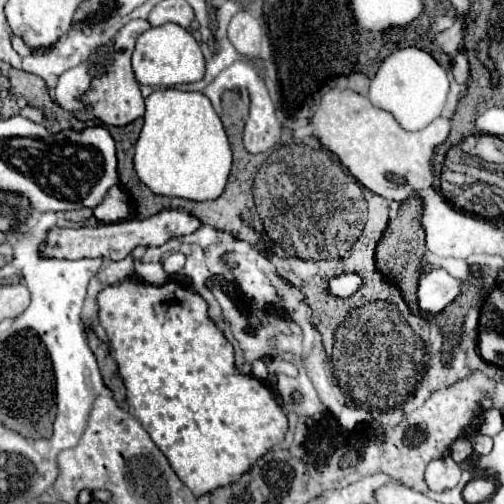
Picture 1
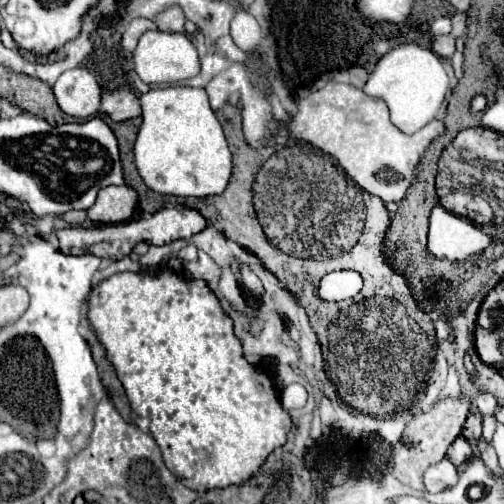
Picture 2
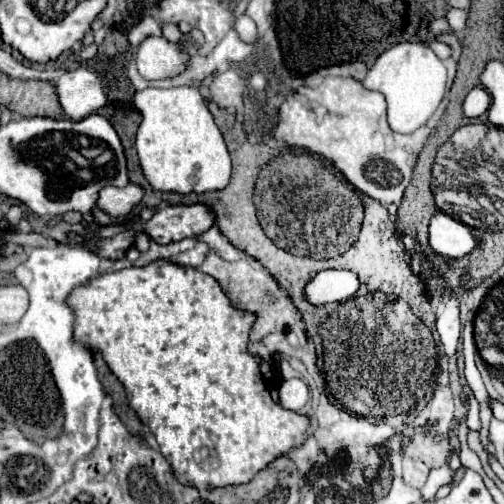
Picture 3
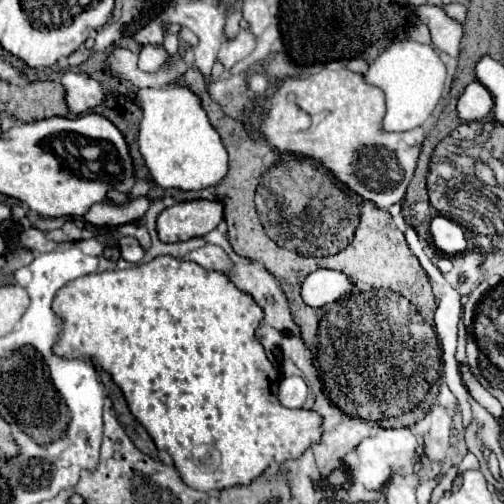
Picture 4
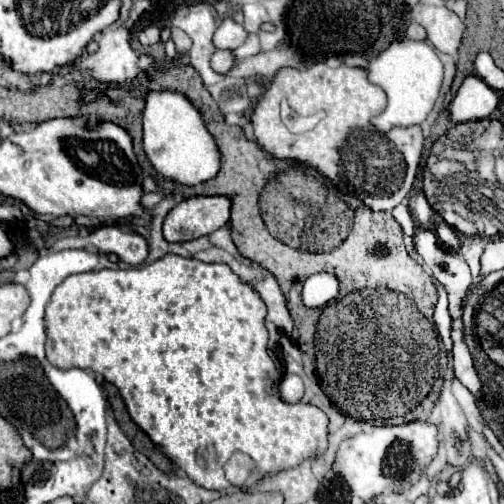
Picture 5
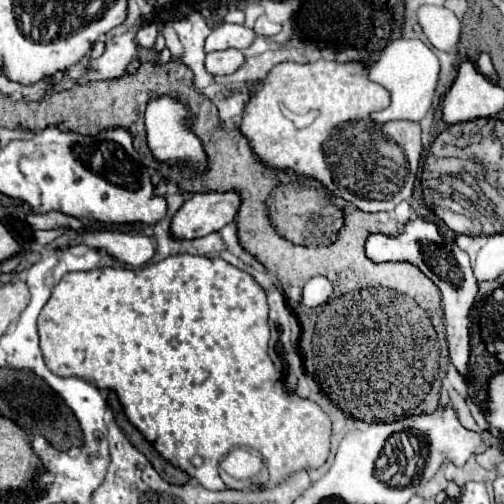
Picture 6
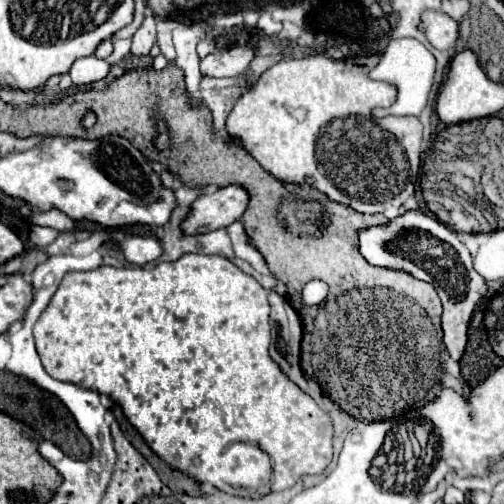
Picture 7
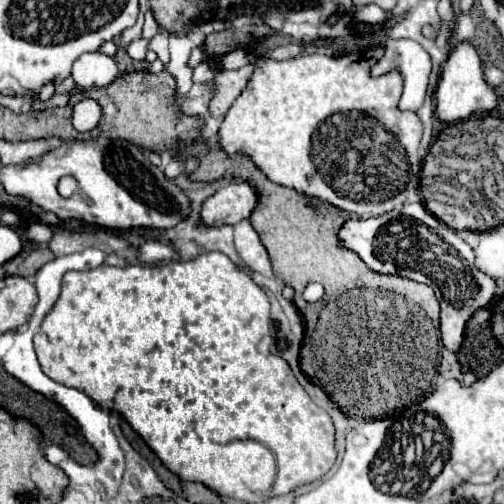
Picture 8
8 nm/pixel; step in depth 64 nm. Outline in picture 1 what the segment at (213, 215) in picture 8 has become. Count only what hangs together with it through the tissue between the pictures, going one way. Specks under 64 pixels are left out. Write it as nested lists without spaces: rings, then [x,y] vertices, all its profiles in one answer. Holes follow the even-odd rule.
[[[164,210],[144,220],[122,220],[114,224],[100,224],[96,228],[90,228],[90,226],[50,228],[46,234],[46,242],[40,244],[40,256],[42,258],[66,258],[66,260],[76,260],[76,258],[122,260],[136,246],[160,246],[174,236],[192,234],[198,228],[200,228],[200,220],[196,220],[192,214],[186,214],[182,210]]]

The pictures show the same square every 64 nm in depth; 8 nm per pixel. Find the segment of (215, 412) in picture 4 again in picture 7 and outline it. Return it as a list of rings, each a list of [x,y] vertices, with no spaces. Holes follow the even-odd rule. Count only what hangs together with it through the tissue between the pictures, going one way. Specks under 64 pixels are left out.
[[[184,254],[174,262],[158,262],[156,266],[150,266],[150,268],[100,266],[90,272],[68,272],[62,278],[58,290],[54,292],[48,308],[40,314],[38,322],[34,324],[34,336],[36,336],[36,348],[40,352],[44,370],[50,376],[54,376],[56,380],[72,380],[74,384],[84,384],[84,388],[92,388],[100,394],[108,394],[114,402],[122,406],[130,424],[144,436],[150,448],[160,458],[164,458],[164,462],[170,468],[182,470],[188,476],[192,476],[196,482],[209,483],[224,492],[232,492],[238,496],[264,496],[270,492],[292,488],[294,482],[298,482],[298,478],[304,474],[322,474],[332,460],[330,416],[308,394],[304,394],[286,374],[282,374],[280,366],[268,356],[268,346],[270,346],[268,312],[270,312],[268,290],[262,288],[250,274],[244,274],[228,258],[206,256],[206,254]]]

